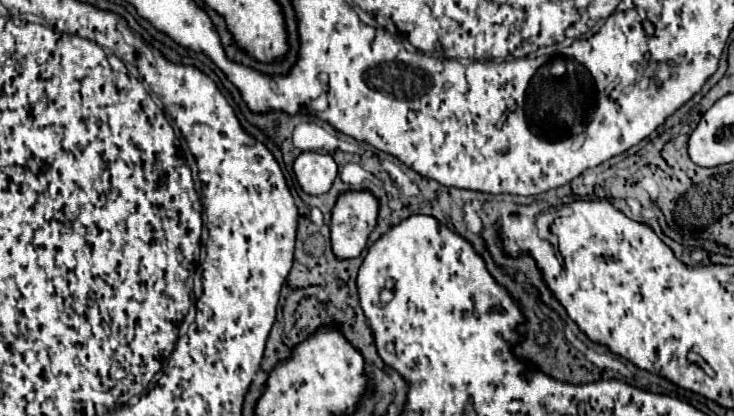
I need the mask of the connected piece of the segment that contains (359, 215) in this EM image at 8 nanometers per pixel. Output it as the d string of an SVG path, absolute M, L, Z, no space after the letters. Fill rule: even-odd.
M369 190L343 192L331 214L331 246L337 258L357 258L377 224L379 202Z

